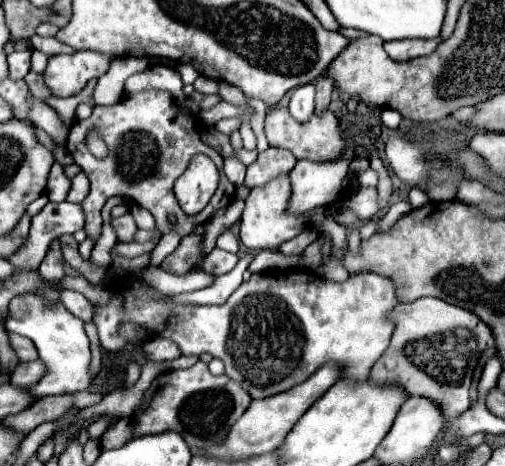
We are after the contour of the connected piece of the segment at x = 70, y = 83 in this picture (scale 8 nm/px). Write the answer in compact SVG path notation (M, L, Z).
M74 52L58 54L50 58L46 74L46 84L50 84L54 96L78 94L90 78L100 78L110 68L110 58L94 52Z

